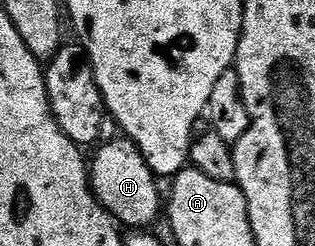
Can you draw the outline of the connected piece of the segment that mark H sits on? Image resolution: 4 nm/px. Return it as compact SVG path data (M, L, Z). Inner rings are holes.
M120 139L105 146L100 145L96 149L98 152L95 158L92 157L89 166L92 190L98 201L118 223L127 224L135 230L147 228L158 219L161 212L159 192L154 184L157 180L139 147L131 139Z

